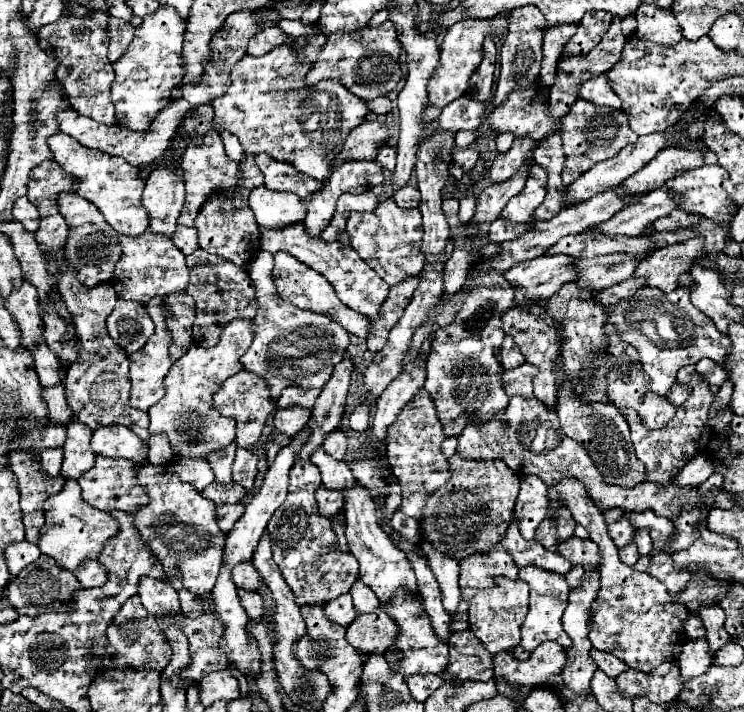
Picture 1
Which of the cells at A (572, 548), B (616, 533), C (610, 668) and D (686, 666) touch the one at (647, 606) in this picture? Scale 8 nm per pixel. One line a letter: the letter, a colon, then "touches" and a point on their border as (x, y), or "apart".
A: touches (599, 552)
B: touches (611, 538)
C: touches (613, 654)
D: touches (680, 650)

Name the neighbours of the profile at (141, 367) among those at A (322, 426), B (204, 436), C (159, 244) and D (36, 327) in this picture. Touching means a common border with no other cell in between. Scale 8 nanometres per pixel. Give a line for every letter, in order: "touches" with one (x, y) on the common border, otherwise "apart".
A: apart
B: touches (164, 385)
C: touches (155, 296)
D: apart

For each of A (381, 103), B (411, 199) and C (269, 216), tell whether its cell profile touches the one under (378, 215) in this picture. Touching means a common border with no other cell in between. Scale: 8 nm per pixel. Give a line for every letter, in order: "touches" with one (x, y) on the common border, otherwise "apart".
A: apart
B: touches (402, 206)
C: apart

